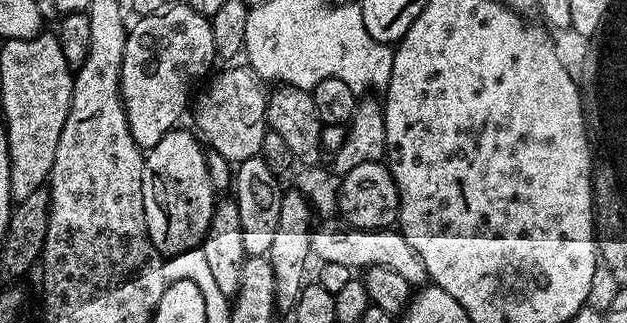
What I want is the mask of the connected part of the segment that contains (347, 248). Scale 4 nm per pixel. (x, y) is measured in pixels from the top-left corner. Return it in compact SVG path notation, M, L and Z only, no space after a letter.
M316 226L312 230L311 253L316 260L319 259L320 264L345 265L352 269L369 267L393 269L393 273L401 273L401 277L405 277L405 281L409 281L412 285L423 285L428 282L425 261L421 261L421 257L413 249L413 245L409 245L409 241L405 241L402 231L398 229L364 231L362 227L342 226Z

